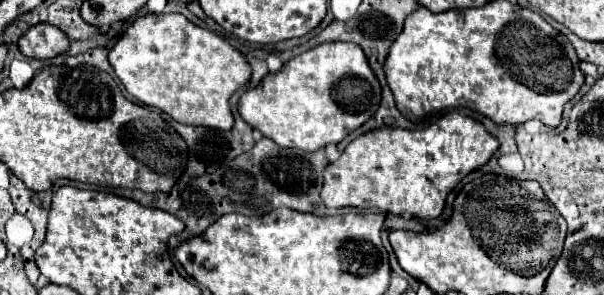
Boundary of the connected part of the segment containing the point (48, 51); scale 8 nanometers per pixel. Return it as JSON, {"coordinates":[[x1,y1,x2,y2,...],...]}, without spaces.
{"coordinates":[[39,22,19,38,19,50,27,58,55,58,69,50,69,38,53,24]]}

